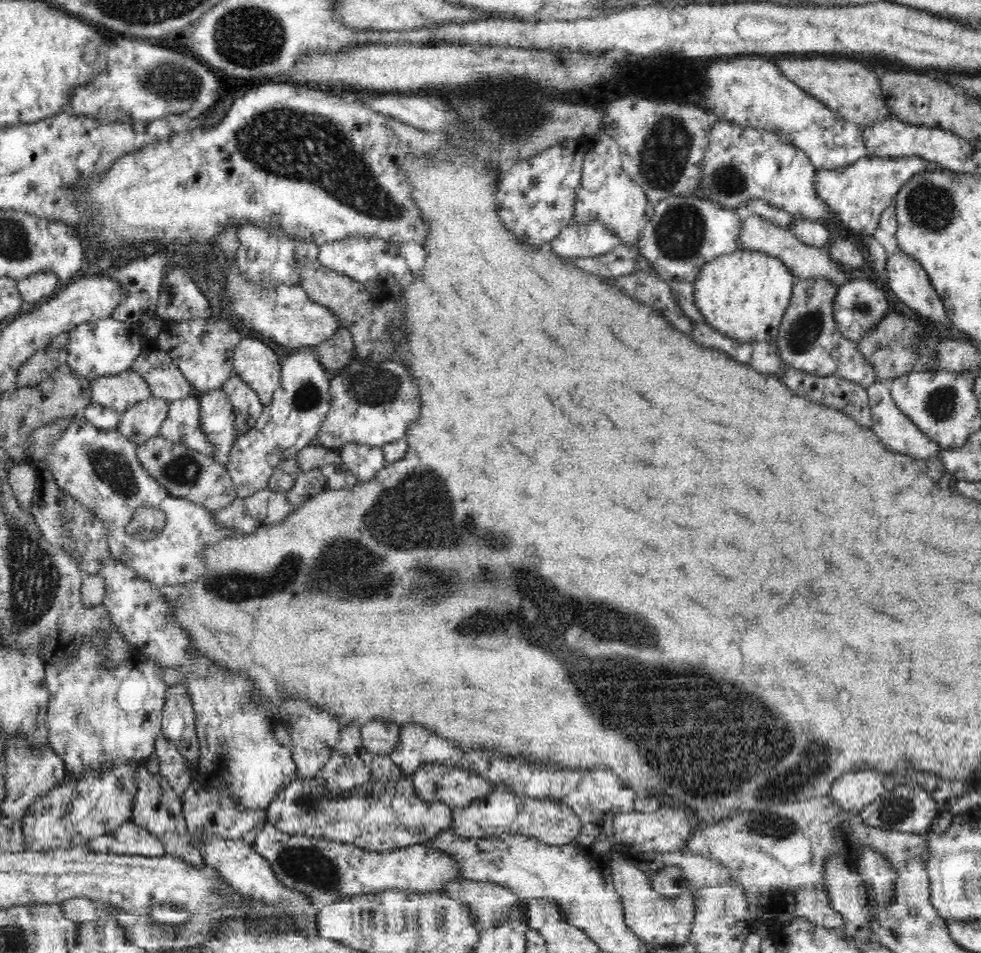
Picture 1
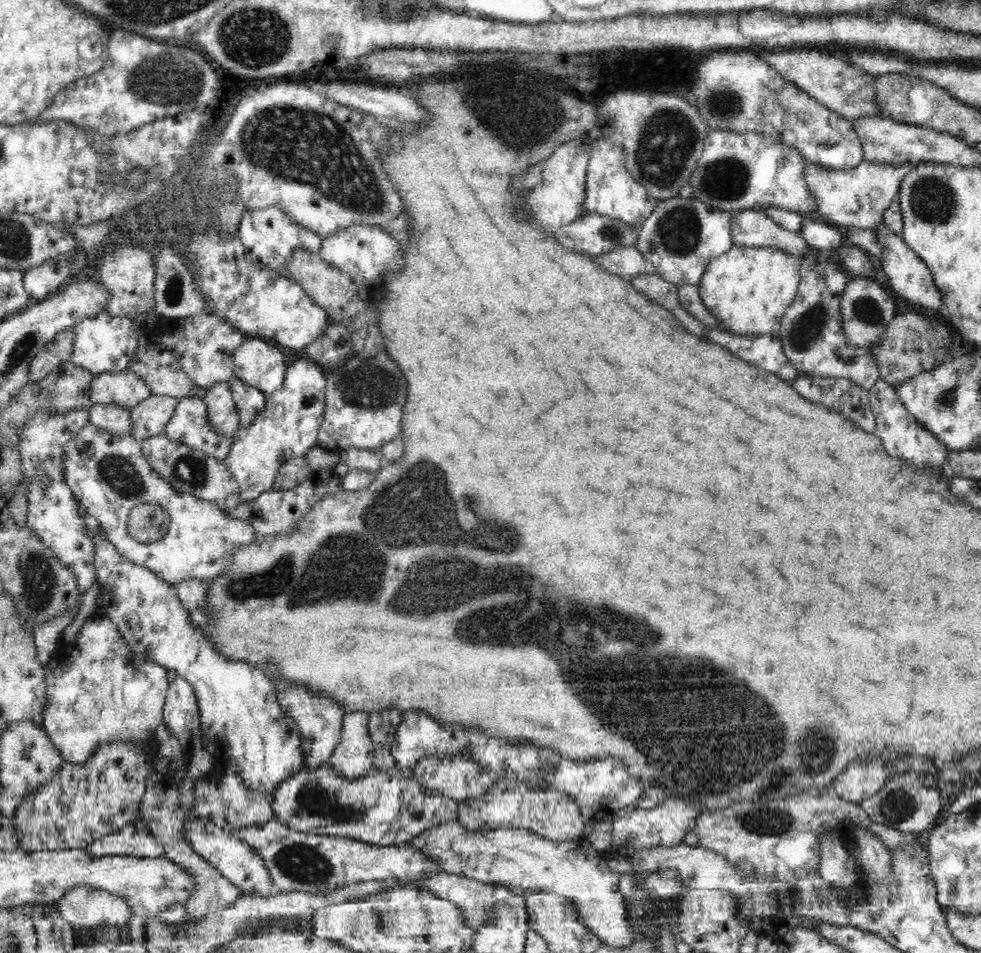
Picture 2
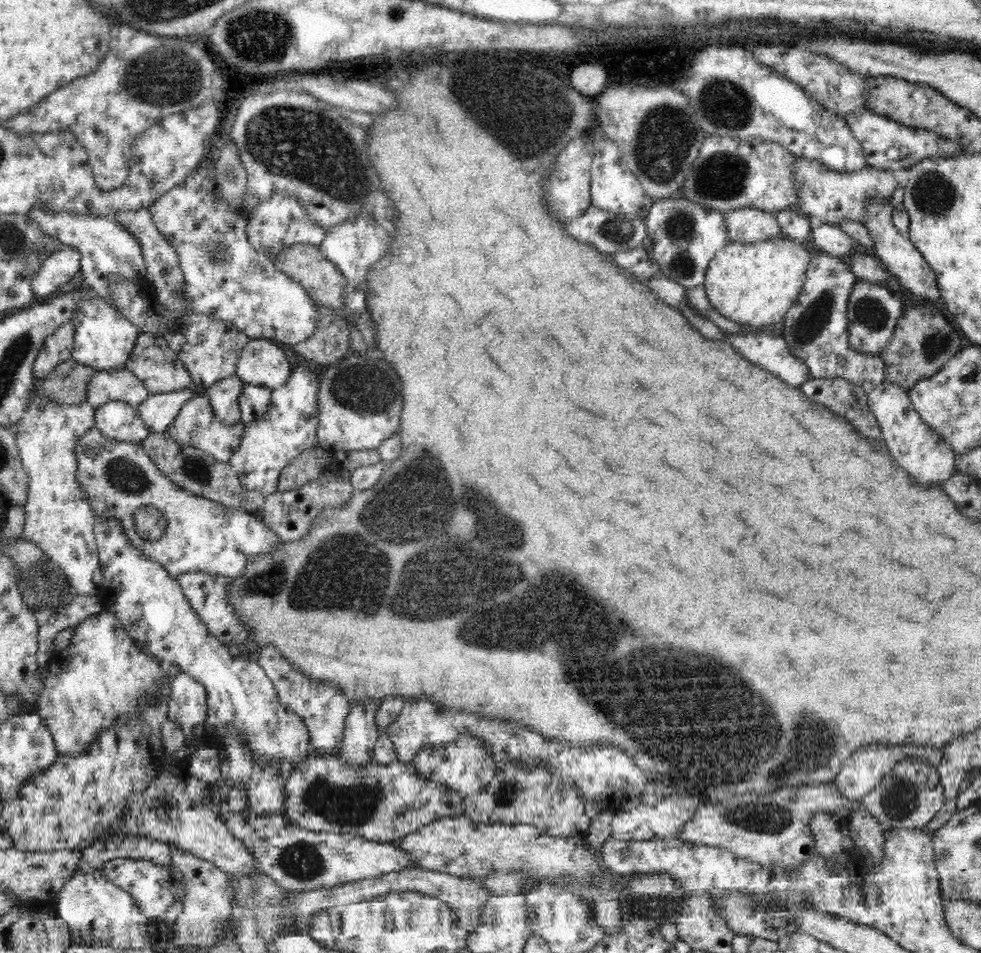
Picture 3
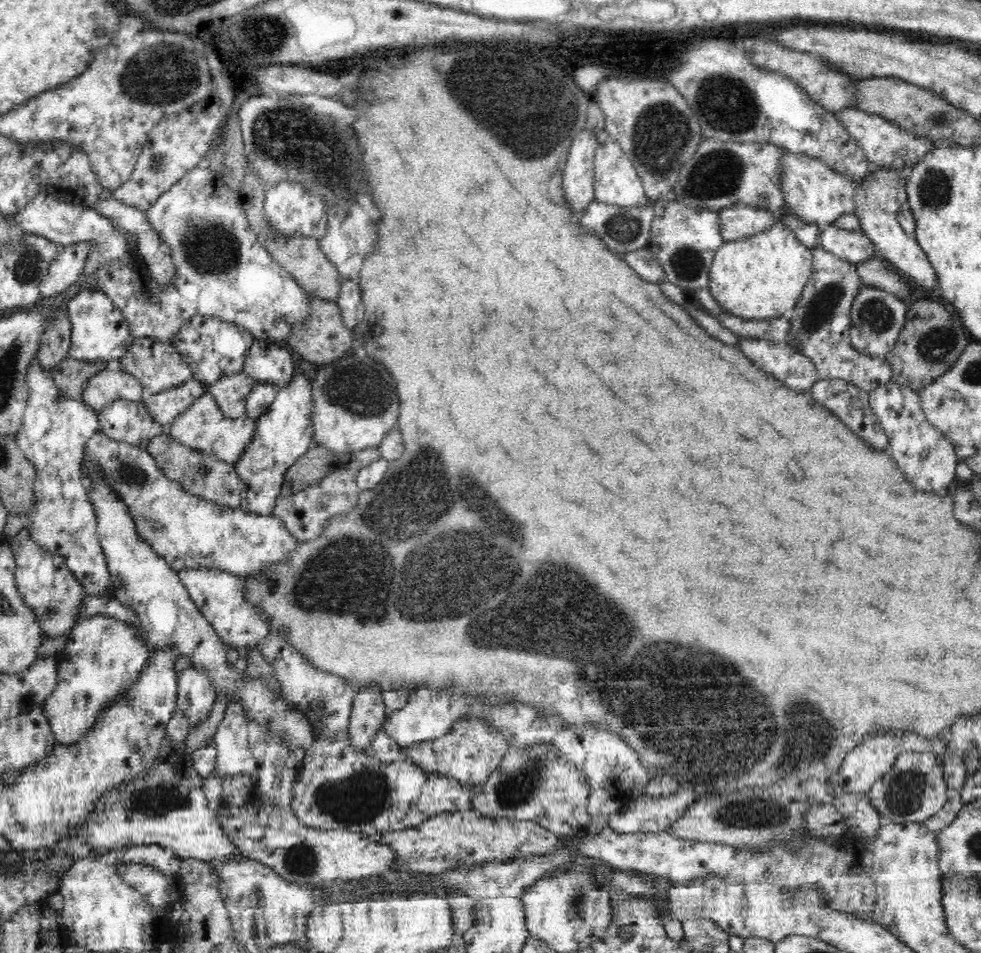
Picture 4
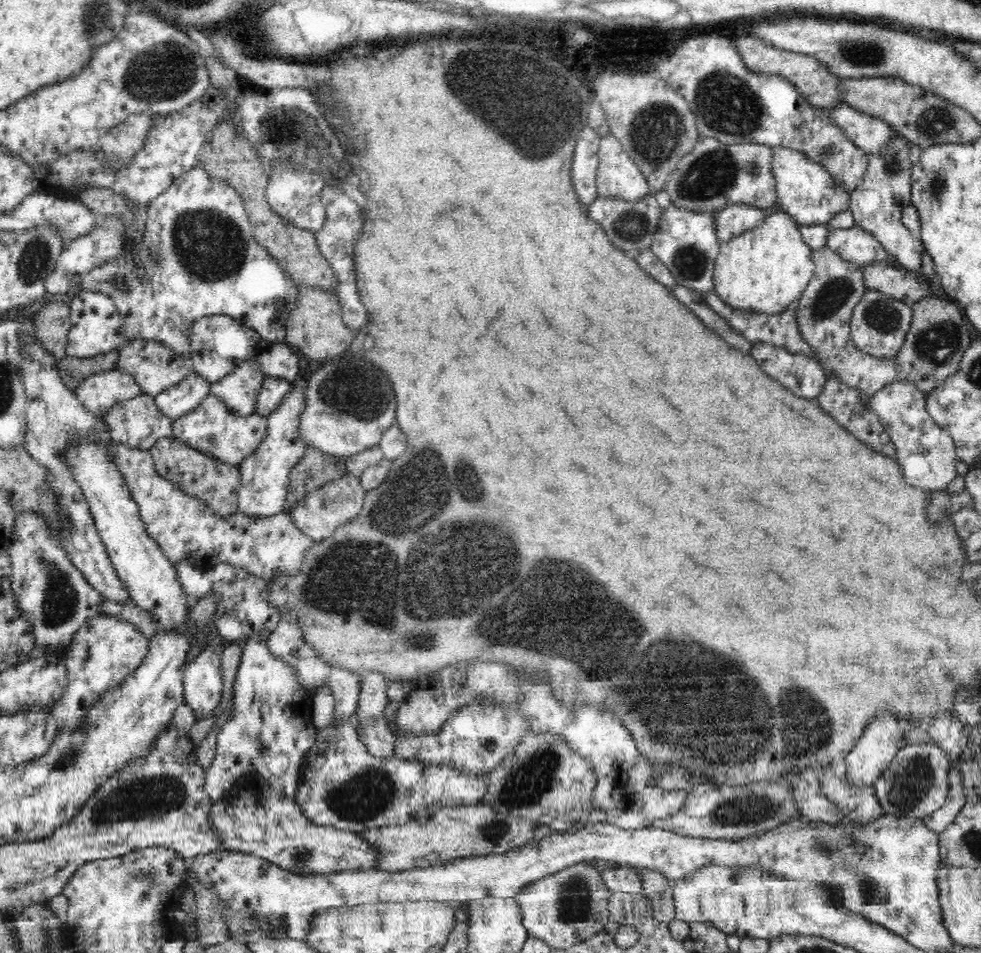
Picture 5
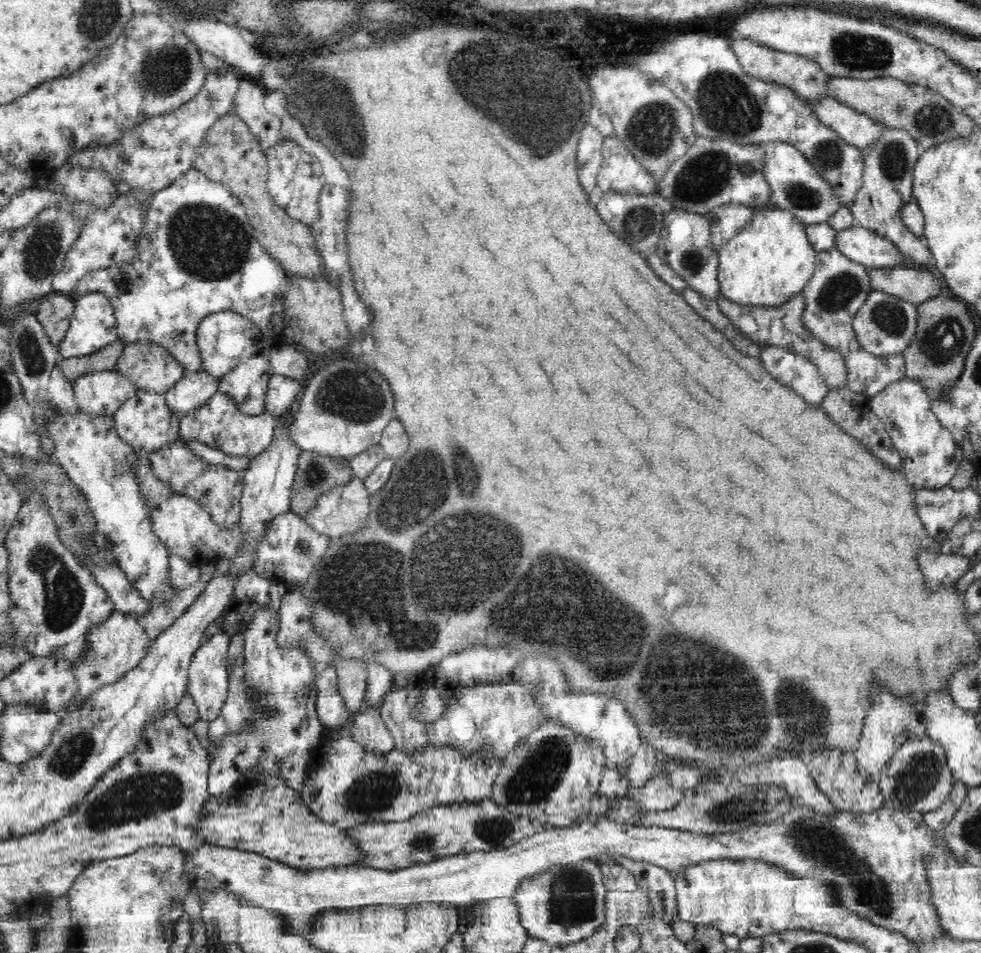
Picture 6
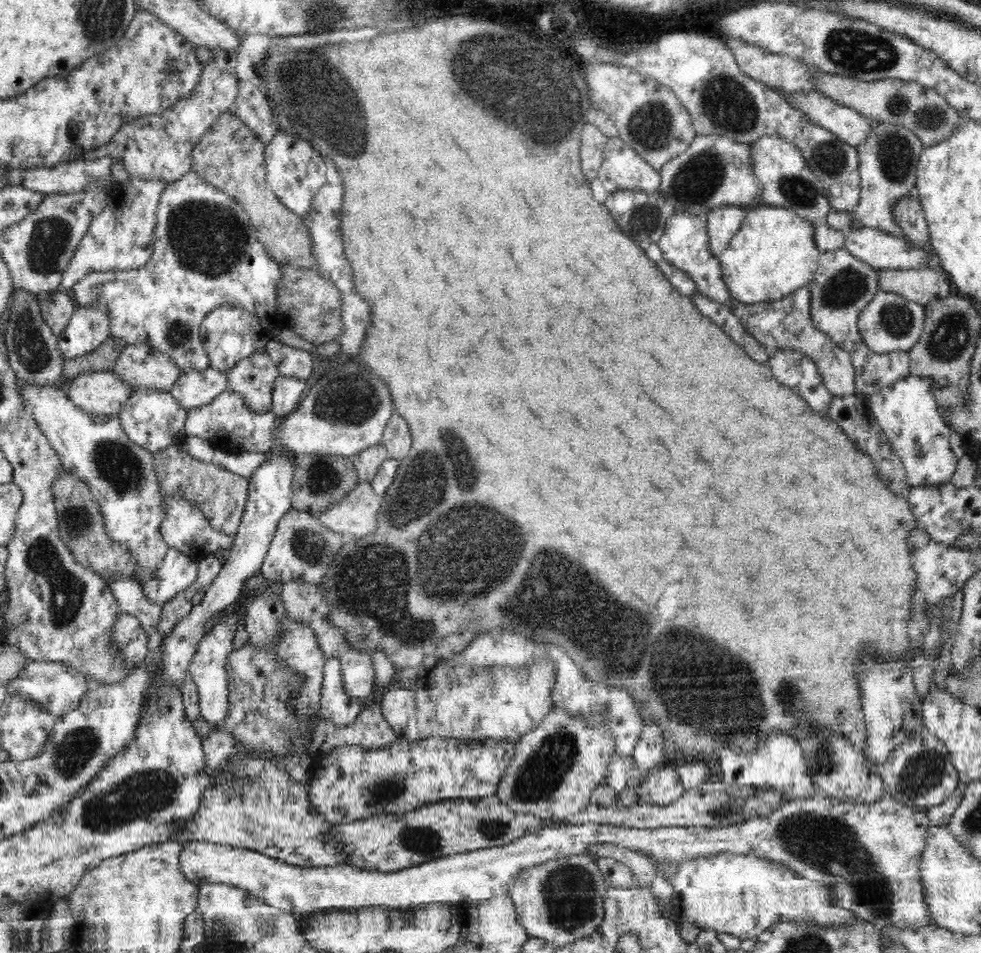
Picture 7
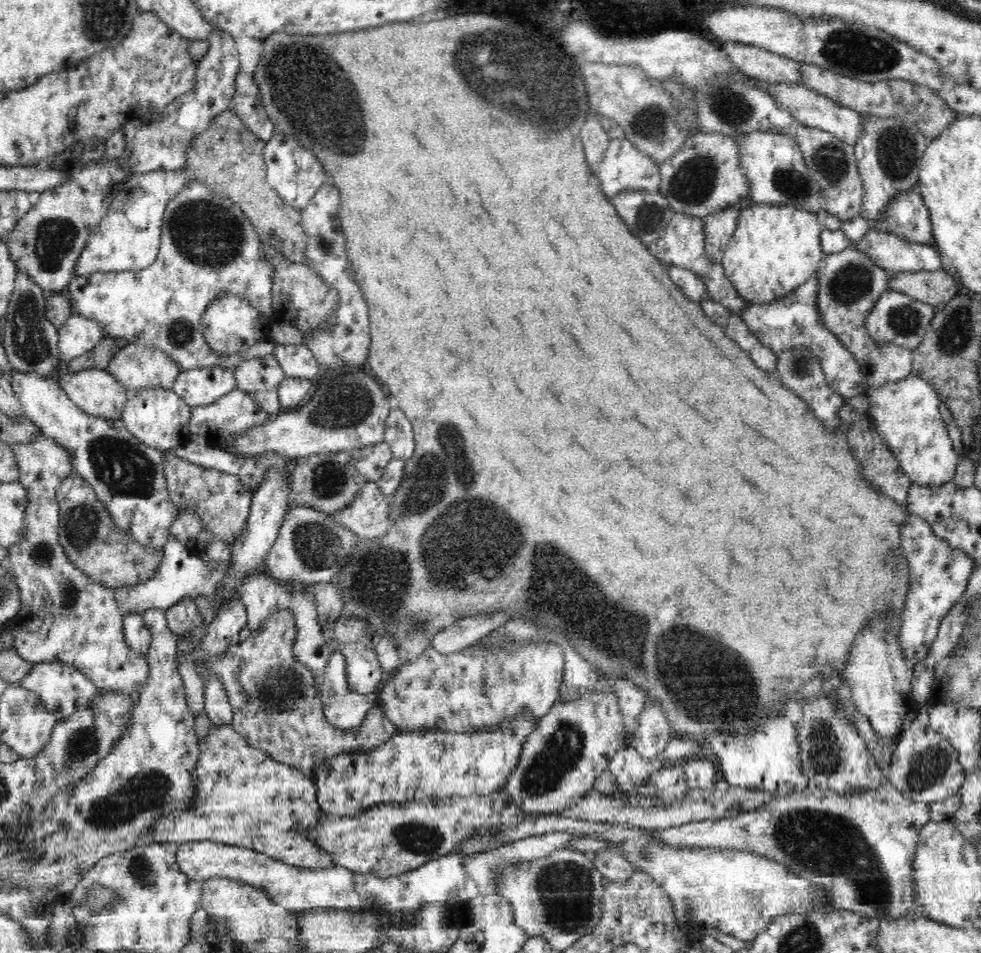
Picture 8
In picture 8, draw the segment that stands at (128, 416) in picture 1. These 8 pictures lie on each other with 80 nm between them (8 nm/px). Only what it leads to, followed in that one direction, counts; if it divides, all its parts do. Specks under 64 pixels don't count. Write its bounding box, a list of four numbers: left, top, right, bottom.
[173,366,237,408]

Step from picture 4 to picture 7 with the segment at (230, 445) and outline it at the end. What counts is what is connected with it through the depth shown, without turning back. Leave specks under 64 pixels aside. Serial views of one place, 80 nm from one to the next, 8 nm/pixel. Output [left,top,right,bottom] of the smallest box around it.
[184,391,279,453]

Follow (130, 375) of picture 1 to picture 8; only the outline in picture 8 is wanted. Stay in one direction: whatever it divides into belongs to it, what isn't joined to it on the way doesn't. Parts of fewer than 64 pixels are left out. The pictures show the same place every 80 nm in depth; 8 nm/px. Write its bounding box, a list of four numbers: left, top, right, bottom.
[60,369,127,420]

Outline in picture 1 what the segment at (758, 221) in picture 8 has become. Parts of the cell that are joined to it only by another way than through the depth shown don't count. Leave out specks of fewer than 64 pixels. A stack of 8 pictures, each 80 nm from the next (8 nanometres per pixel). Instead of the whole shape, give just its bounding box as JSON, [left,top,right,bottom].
[694,249,794,341]

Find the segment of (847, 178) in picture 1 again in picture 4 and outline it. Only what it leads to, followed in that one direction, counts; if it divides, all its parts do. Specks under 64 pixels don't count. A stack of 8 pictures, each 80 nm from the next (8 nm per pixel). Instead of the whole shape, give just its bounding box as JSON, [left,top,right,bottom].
[779,150,861,230]

